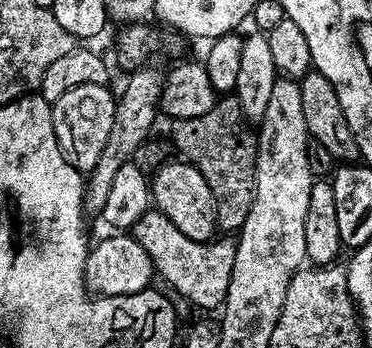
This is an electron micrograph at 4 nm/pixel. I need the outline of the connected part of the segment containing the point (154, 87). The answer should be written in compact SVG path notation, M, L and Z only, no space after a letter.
M144 64L131 71L127 75L128 83L125 84L124 91L116 98L114 128L110 132L110 140L106 140L106 148L102 156L98 156L98 164L86 178L84 208L89 215L99 215L103 211L118 168L129 162L134 148L138 148L138 144L142 144L153 133L152 125L155 124L156 114L160 110L160 89L164 86L164 74L150 65L152 64Z

